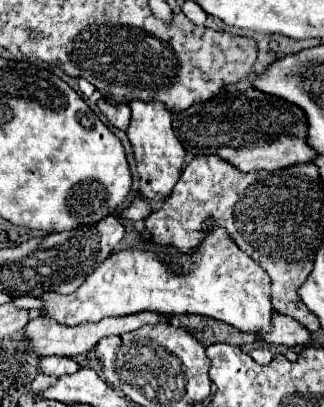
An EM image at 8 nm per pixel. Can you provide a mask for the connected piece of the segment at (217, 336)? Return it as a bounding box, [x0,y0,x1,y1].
[170,315,256,347]

